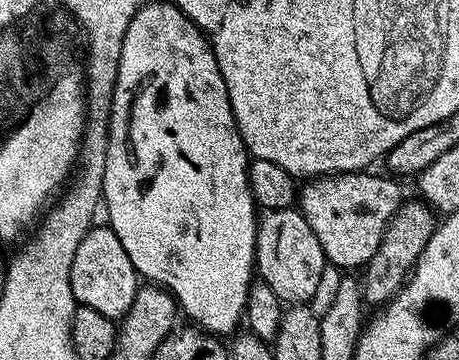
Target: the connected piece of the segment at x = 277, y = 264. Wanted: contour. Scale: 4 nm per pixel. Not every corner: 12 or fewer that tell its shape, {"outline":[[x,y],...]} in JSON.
{"outline":[[268,210],[258,277],[284,304],[307,304],[329,263],[303,211]]}

